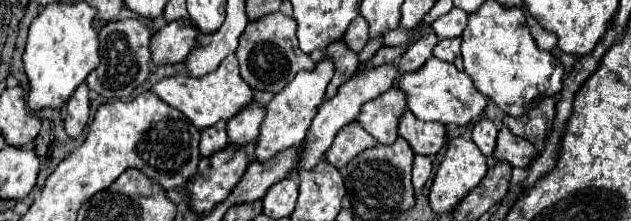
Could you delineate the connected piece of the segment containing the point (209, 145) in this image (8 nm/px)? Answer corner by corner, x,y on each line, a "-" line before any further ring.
218,122
210,128
206,128
200,136
200,154
210,158
212,152
220,152
222,148
226,148
226,122

